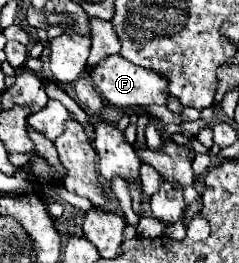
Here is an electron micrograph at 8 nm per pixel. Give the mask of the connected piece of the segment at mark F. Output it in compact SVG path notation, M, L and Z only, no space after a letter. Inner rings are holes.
M108 56L106 60L102 60L94 72L94 86L96 90L114 106L130 106L130 108L138 108L138 106L148 106L148 104L168 104L170 100L170 80L160 74L160 72L152 72L148 68L130 64L128 60L122 60L122 56Z

